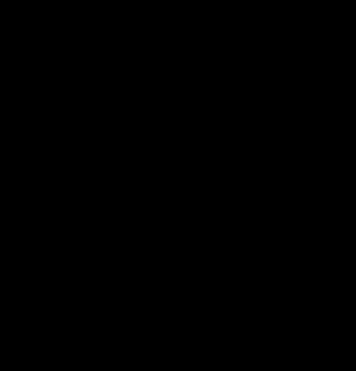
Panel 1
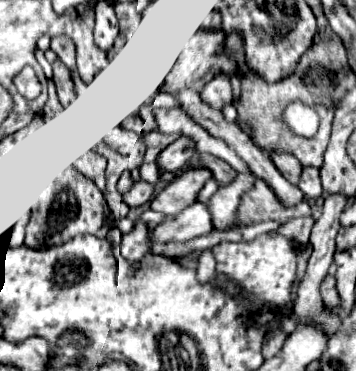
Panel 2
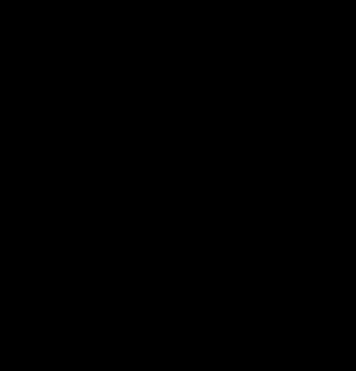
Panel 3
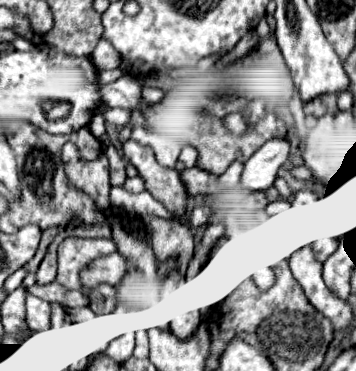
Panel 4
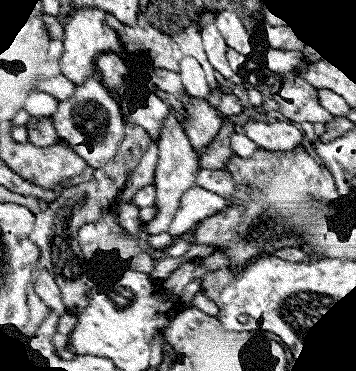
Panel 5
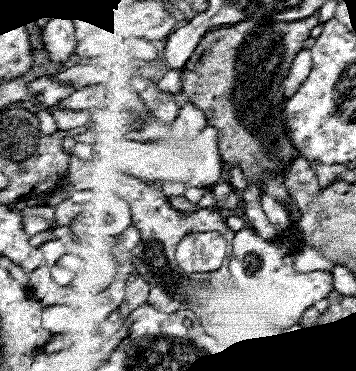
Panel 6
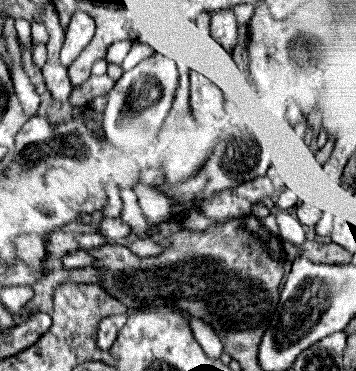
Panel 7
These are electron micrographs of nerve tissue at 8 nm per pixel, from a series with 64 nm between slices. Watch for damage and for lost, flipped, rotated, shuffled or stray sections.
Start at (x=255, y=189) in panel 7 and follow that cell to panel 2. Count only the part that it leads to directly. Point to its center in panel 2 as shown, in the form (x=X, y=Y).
(x=219, y=168)

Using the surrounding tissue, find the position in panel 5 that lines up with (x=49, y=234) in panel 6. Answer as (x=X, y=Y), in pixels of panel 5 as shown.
(x=102, y=71)

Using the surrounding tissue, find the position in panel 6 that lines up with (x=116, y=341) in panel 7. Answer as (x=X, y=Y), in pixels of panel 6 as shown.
(x=337, y=159)

